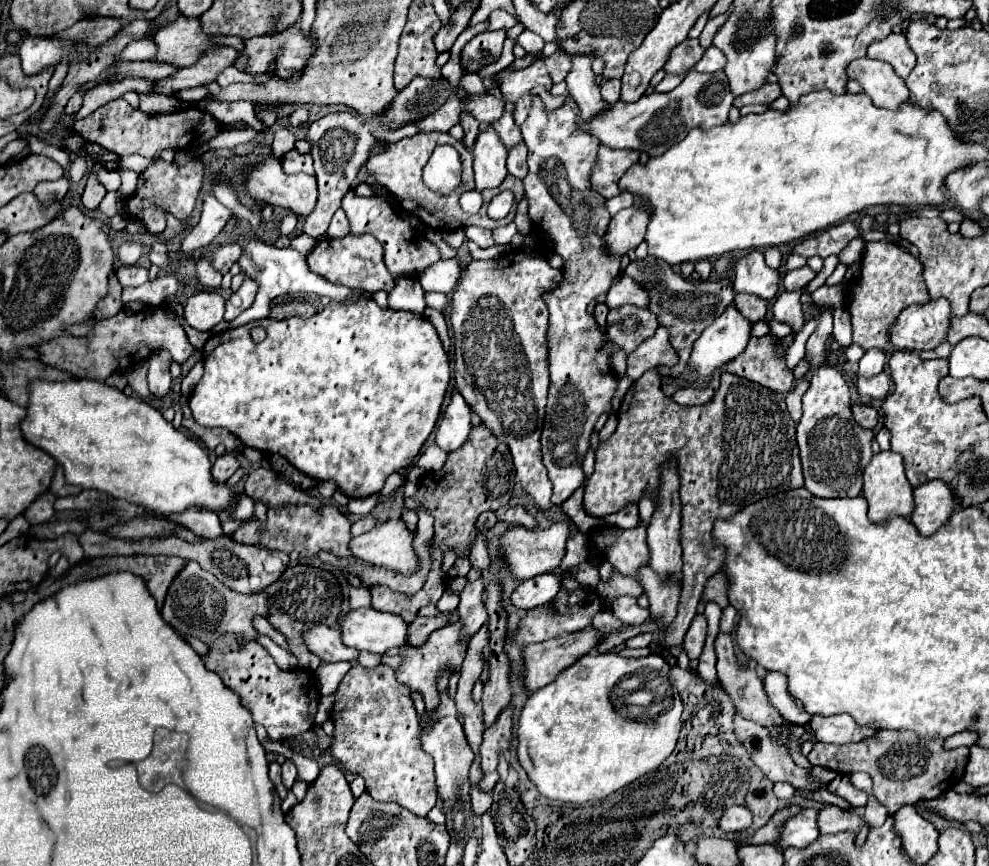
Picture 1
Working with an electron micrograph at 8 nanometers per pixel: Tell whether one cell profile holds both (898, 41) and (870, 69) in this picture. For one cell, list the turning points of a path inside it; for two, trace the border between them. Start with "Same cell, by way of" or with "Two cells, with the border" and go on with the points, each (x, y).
Two cells, with the border (866, 55), (869, 58), (882, 60), (883, 62), (886, 62), (888, 65), (891, 65), (893, 67), (893, 70), (895, 71), (895, 74), (905, 79)

